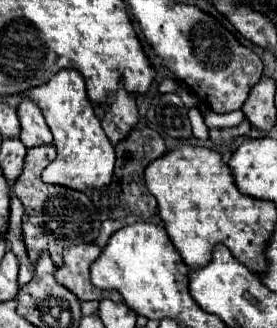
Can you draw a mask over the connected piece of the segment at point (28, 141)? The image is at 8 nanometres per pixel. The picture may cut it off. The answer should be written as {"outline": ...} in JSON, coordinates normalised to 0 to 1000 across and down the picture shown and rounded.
{"outline":[[[101,293],[79,299],[65,323],[65,360],[72,360],[72,427],[87,433],[94,451],[137,445],[137,439],[188,439],[188,402],[173,378],[159,378],[159,354],[123,305]]]}

